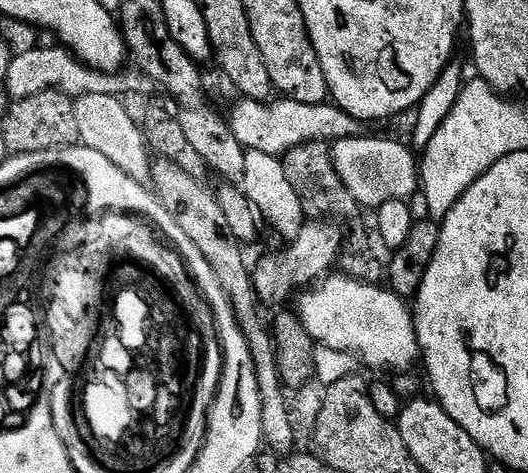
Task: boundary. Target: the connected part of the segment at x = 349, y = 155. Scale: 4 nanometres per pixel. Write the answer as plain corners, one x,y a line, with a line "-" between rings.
360,135
358,137
346,137
330,146
331,162
335,165
335,171
341,179
341,183
345,185
345,191
349,191
349,195
353,195
356,206
371,205
370,207
377,207
381,203
389,203
390,201
407,201
411,199
414,193
416,196
421,185
417,157
404,142
403,145
399,141
390,141
387,137

